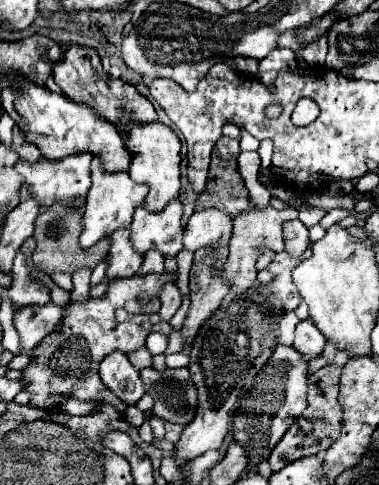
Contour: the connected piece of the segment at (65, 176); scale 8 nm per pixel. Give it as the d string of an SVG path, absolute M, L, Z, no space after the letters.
M90 152L70 154L70 156L60 158L60 160L40 158L40 160L32 162L32 164L24 162L24 160L18 160L16 170L24 176L24 182L32 186L32 196L40 202L40 206L48 208L52 202L62 200L68 206L80 208L84 204L86 192L90 188L90 160L92 160Z

